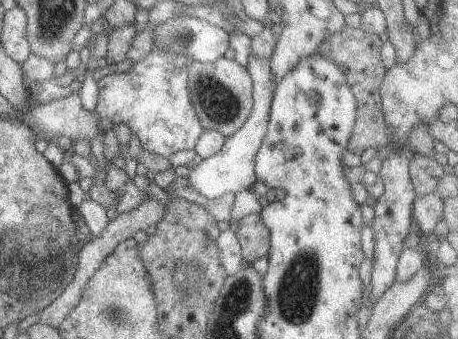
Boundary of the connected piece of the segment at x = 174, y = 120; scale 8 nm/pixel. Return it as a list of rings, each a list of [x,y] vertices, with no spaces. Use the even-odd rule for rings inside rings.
[[[153,46],[147,55],[132,63],[127,72],[113,72],[97,80],[97,101],[93,112],[98,118],[110,118],[113,126],[126,124],[130,132],[138,138],[144,151],[168,158],[176,151],[192,149],[198,137],[203,133],[203,128],[200,126],[199,118],[188,96],[186,67],[190,61],[192,60],[184,55],[164,52]]]

